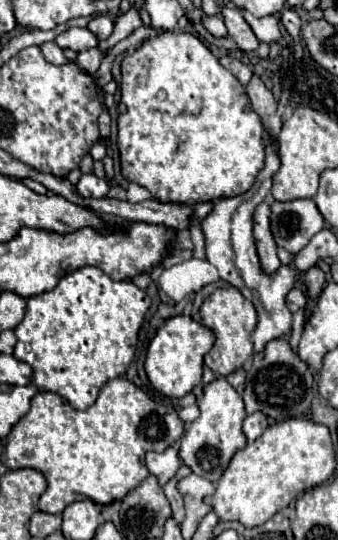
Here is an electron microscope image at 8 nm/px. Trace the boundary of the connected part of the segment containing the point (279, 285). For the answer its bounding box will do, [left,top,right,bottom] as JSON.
[201,131,295,353]

